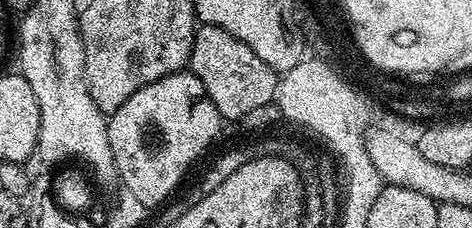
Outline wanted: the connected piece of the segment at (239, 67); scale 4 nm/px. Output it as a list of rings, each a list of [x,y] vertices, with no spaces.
[[[201,24],[194,35],[190,72],[202,79],[202,87],[206,87],[206,95],[214,103],[225,122],[239,122],[241,118],[258,111],[260,107],[271,106],[276,101],[278,74],[270,68],[242,39],[234,39],[230,31],[222,31],[222,27]]]

